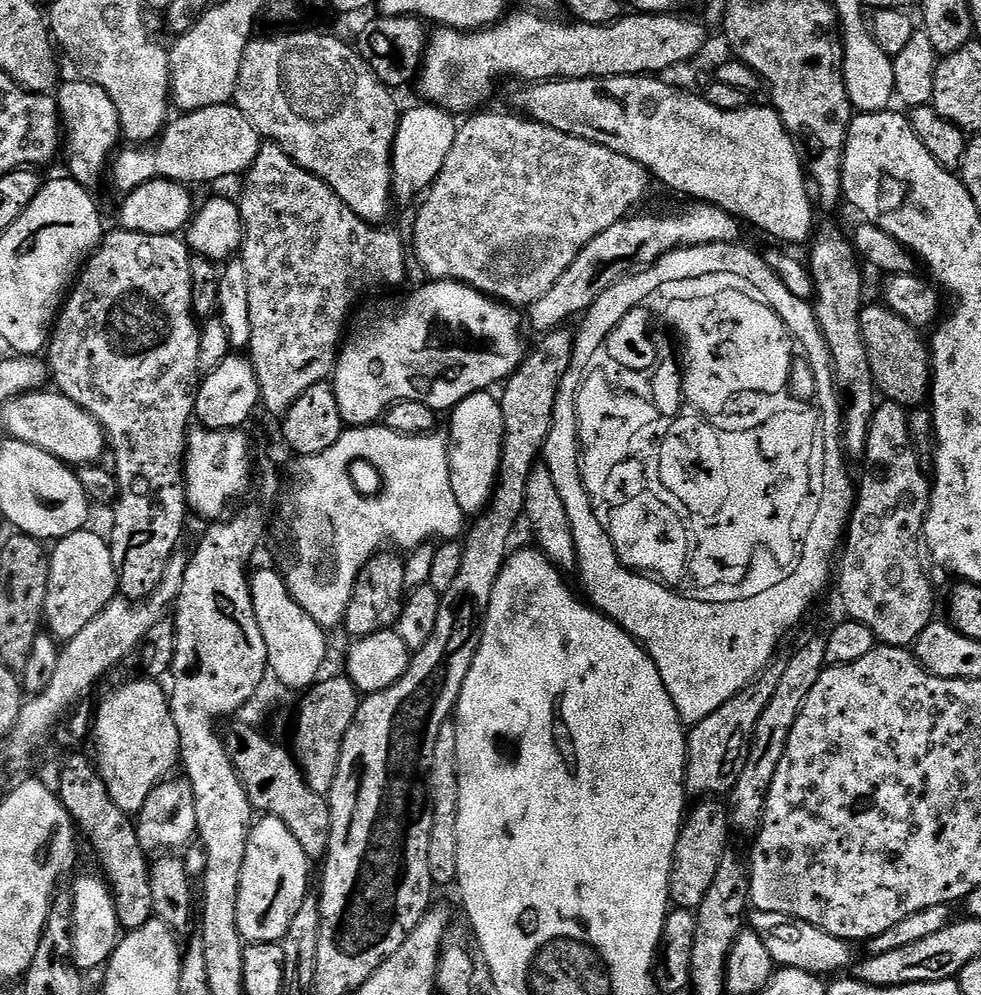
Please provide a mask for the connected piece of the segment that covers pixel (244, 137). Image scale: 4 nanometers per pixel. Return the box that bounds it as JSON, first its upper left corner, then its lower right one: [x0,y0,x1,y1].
[110,102,262,194]

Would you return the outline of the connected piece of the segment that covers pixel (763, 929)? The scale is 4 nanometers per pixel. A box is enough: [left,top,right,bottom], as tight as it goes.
[750,911,853,978]

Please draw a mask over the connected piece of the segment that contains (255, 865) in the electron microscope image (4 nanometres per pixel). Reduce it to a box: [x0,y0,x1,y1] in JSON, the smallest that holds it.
[238,815,310,944]

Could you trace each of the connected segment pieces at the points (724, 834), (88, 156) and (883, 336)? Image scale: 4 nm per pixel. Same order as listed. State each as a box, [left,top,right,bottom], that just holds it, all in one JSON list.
[[668,798,730,909],[56,79,121,188],[860,306,930,410]]

